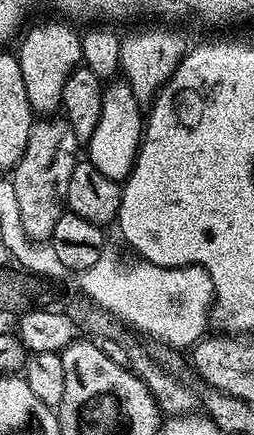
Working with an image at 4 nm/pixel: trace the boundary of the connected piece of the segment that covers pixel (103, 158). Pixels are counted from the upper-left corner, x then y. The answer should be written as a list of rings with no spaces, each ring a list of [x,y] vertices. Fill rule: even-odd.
[[[118,78],[110,84],[107,83],[104,86],[102,112],[98,125],[94,128],[90,141],[86,143],[88,161],[98,169],[98,172],[104,176],[110,176],[111,179],[120,182],[128,178],[143,139],[143,123],[141,103],[134,96],[127,79]]]

